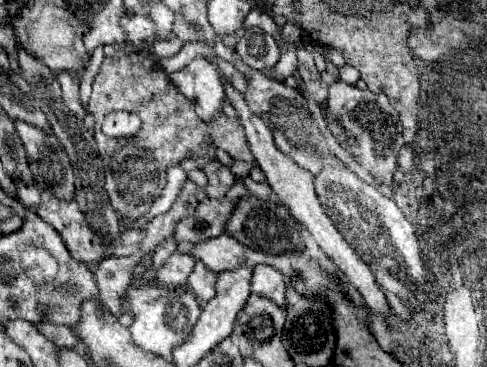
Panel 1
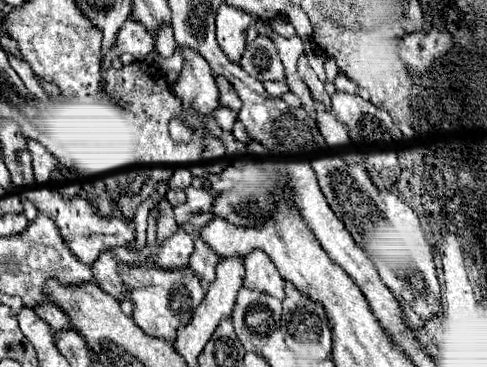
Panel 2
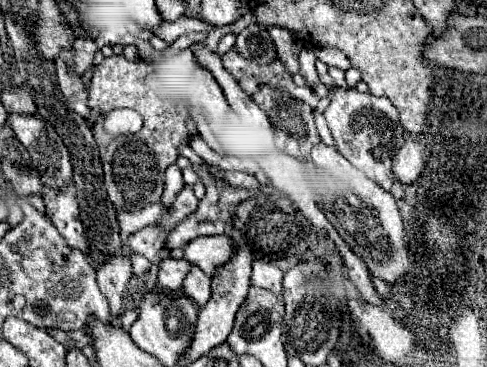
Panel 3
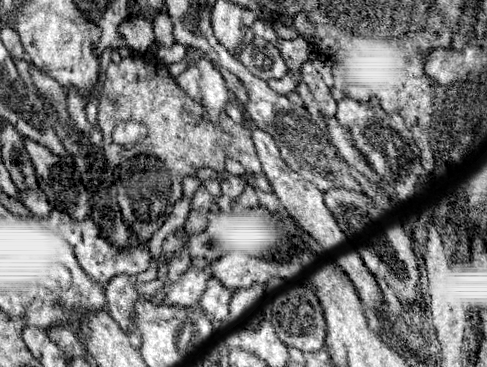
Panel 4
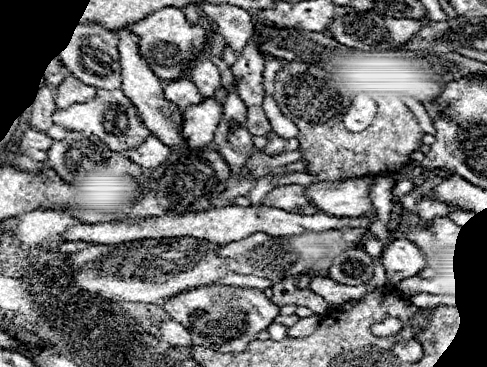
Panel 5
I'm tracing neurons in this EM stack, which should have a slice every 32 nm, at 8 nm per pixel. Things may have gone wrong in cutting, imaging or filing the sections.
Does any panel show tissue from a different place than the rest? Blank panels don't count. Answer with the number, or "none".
none

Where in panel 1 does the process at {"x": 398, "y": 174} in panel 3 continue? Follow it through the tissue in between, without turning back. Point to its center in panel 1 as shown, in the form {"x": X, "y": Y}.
{"x": 407, "y": 161}

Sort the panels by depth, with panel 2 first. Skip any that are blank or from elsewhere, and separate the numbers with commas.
2, 4, 1, 5, 3

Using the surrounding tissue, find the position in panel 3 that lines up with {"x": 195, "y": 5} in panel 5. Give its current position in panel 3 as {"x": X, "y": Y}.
{"x": 118, "y": 320}

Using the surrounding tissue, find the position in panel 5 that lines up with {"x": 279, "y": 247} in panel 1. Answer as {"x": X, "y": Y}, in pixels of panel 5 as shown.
{"x": 171, "y": 180}

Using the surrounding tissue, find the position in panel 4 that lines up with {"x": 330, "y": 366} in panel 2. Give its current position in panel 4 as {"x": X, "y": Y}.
{"x": 326, "y": 358}

